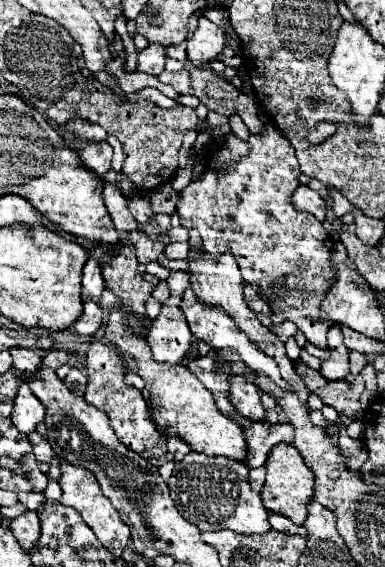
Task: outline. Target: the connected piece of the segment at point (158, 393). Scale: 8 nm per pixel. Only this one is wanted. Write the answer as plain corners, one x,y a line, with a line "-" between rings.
119,312
109,316
105,340
119,348
119,354
127,370
133,374
139,374
145,380
145,388
151,394
149,398
151,414
155,418
155,424
159,426
159,430
163,430
165,436
179,434
191,446
191,450
203,452
207,456
227,456
239,462
247,460
247,442
243,436
243,428
231,422
215,408
215,402
209,390
203,388
203,384
187,370
187,366
183,364
167,366
167,364
155,362
145,338
139,338
137,334
133,334
127,322
123,322
123,314

